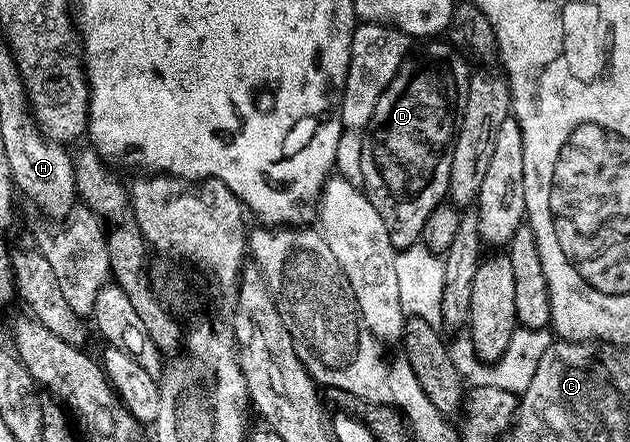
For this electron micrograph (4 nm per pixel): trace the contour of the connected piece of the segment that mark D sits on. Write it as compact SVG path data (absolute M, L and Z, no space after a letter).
M429 41L421 55L406 58L397 76L384 89L367 124L370 135L362 145L362 177L365 196L375 205L383 225L387 225L387 237L391 237L394 249L412 247L420 240L423 224L431 217L431 209L446 202L451 177L453 142L461 128L463 105L469 88L471 67L466 56L452 43Z

